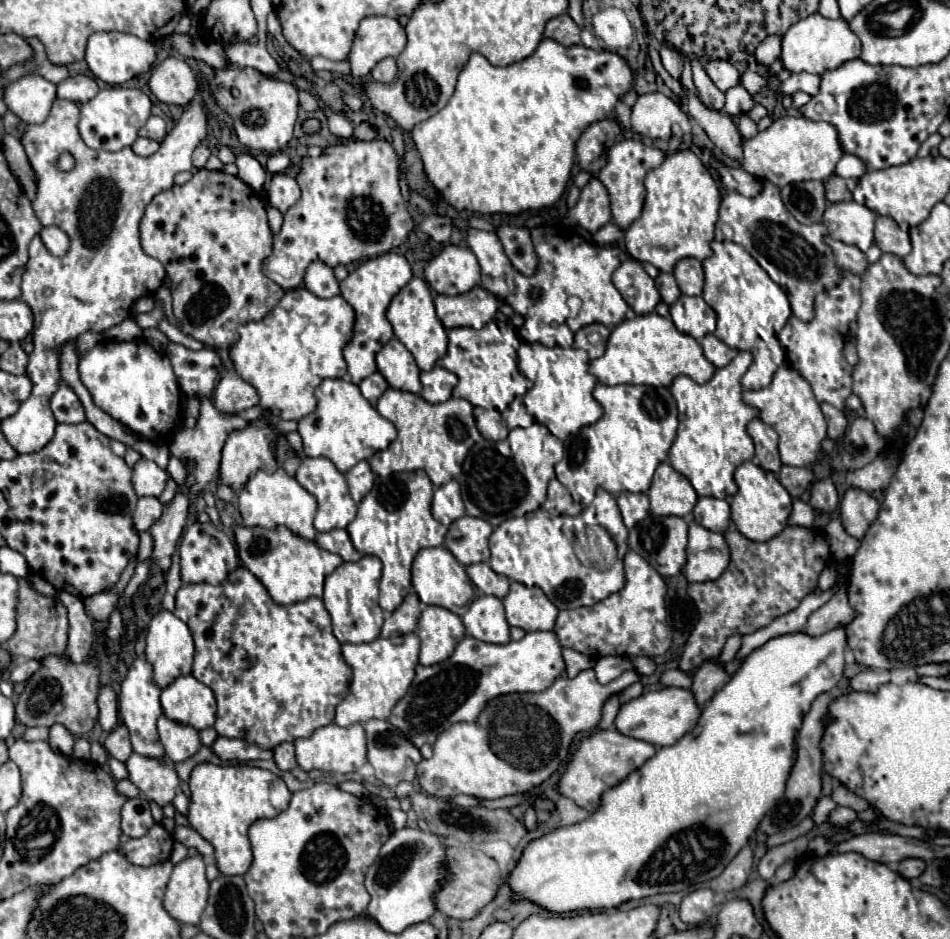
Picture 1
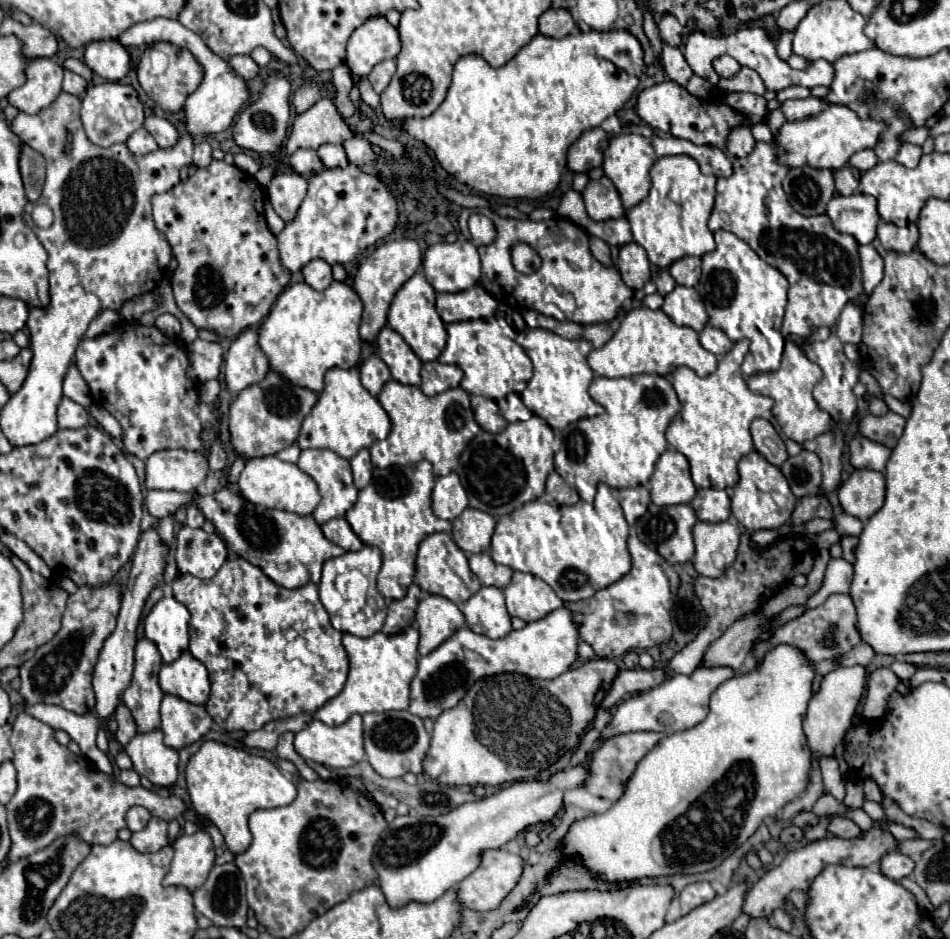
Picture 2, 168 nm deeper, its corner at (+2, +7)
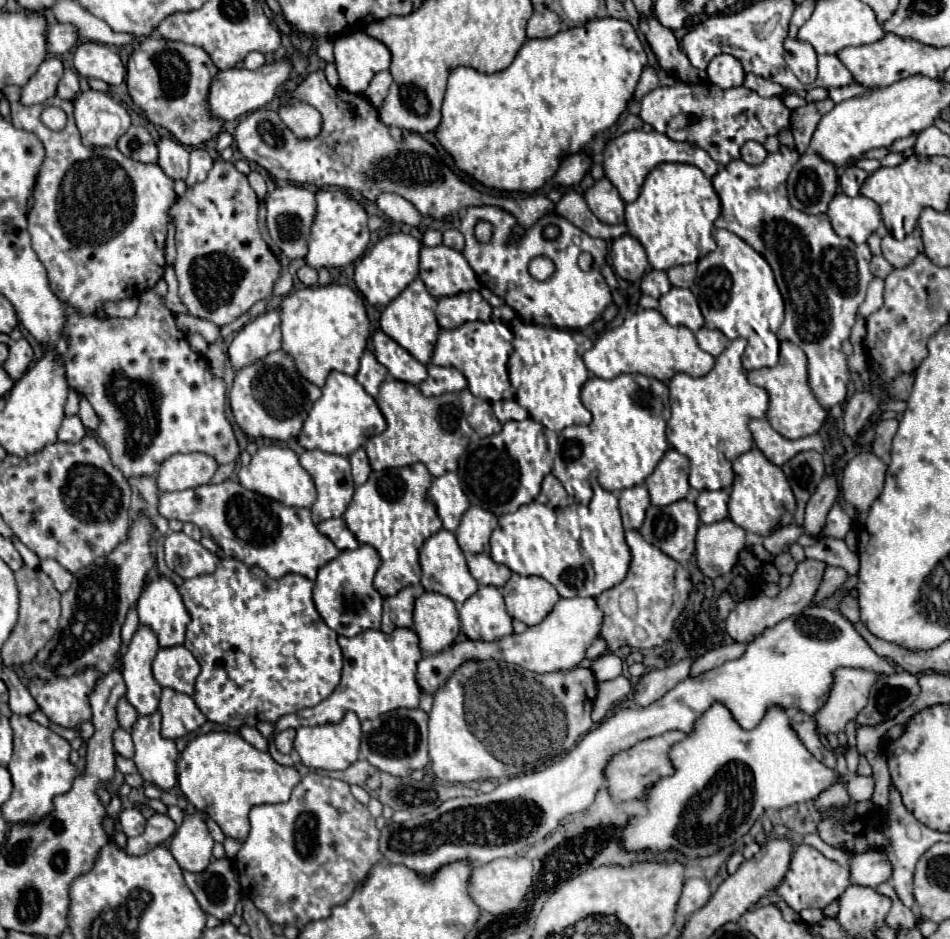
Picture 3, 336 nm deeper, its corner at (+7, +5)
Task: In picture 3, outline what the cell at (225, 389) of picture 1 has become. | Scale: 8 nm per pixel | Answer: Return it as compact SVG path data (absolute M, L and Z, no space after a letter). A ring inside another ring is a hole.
M276 307L244 325L244 329L234 337L228 349L228 357L232 367L238 371L246 365L260 361L268 353L278 351L280 347L280 309Z

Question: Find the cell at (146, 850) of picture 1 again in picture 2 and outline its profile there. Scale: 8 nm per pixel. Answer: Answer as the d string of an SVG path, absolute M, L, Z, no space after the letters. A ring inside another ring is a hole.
M153 817L143 831L137 831L131 835L131 845L139 853L155 853L169 845L167 839L167 823L159 817Z

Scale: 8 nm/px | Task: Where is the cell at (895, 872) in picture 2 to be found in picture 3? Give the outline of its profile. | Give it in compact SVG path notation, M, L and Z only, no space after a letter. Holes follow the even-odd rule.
M868 851L850 859L850 879L854 885L876 887L890 879L892 867L882 851Z

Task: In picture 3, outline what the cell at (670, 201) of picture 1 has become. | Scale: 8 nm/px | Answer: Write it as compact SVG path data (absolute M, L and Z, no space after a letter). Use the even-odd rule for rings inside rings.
M662 163L650 171L642 191L634 203L626 205L626 227L636 237L650 259L654 269L670 269L676 265L696 263L716 243L712 239L714 221L720 215L720 199L712 187L712 181L694 165Z

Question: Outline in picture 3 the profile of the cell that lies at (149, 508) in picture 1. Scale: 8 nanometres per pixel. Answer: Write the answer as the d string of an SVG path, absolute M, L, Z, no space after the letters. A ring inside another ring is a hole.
M224 481L218 485L208 483L194 489L162 493L160 513L166 519L198 525L216 541L226 557L236 557L246 565L258 565L272 579L280 579L286 573L298 573L314 581L318 569L340 553L336 545L318 531L310 509L282 505L242 487L236 481Z

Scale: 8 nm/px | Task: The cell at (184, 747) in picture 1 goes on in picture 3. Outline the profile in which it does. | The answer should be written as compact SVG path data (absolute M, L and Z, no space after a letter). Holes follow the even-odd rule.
M162 689L160 713L162 713L162 735L168 739L184 737L196 731L206 721L202 711L196 707L194 699L174 689Z

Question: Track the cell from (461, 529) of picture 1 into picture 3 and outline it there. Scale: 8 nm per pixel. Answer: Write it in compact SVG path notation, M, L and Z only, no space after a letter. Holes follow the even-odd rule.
M470 507L464 513L460 527L456 529L460 549L464 553L488 553L494 527L498 527L498 519L494 513L482 507Z

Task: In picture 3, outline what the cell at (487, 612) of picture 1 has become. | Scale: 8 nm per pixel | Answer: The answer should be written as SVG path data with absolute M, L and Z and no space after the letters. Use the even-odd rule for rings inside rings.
M480 585L480 589L462 603L460 621L468 639L498 641L514 633L502 593L490 585Z

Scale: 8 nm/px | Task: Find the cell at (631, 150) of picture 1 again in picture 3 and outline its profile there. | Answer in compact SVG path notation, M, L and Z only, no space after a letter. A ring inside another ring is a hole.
M628 131L616 139L612 139L606 149L602 151L602 165L606 171L606 177L614 183L614 187L618 189L620 197L624 199L624 203L632 203L636 201L640 189L646 179L646 175L660 163L688 163L698 167L706 177L714 177L718 171L718 163L700 147L692 147L688 143L678 143L668 139L666 135L658 133L658 131Z

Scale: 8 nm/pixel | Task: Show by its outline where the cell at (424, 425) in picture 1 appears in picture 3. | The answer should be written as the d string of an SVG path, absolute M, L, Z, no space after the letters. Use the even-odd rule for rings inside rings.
M386 379L380 387L376 403L388 423L386 431L369 437L365 449L372 470L406 467L410 463L424 463L426 469L438 477L446 471L458 469L458 459L466 451L472 427L460 409L458 393L442 393L438 397L424 397L418 387Z

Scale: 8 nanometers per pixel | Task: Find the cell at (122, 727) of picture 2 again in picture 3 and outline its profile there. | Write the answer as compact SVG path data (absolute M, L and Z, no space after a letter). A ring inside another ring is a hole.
M122 697L122 699L118 701L116 713L118 713L118 723L120 723L120 727L126 729L126 731L130 731L132 725L134 725L134 721L138 719L138 713L136 713L136 709L128 703L126 697Z

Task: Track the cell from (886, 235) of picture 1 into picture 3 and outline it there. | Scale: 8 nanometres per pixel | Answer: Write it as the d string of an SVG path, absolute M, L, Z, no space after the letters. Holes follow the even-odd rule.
M914 229L910 235L906 235L904 241L896 241L890 233L884 235L882 239L882 253L884 259L894 265L896 269L906 267L906 263L914 261L914 255L922 253L922 237L920 237L920 229Z

